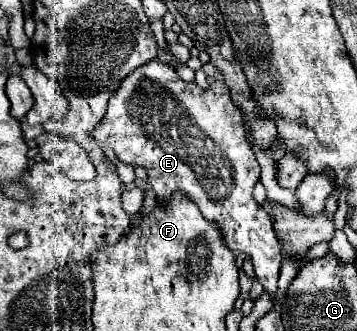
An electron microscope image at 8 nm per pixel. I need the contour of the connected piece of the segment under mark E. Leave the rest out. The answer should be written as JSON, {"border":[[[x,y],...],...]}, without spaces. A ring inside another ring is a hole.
{"border":[[[160,60],[146,62],[144,66],[140,66],[140,70],[132,70],[132,74],[128,74],[128,78],[120,82],[116,94],[112,94],[108,102],[106,116],[92,130],[92,136],[100,142],[100,146],[108,144],[122,162],[136,164],[138,160],[148,170],[150,186],[158,202],[162,202],[160,208],[168,204],[168,200],[176,190],[184,192],[200,208],[202,216],[218,226],[224,244],[232,252],[244,252],[252,258],[256,280],[264,286],[266,292],[276,294],[278,272],[286,254],[280,246],[280,240],[276,238],[270,216],[266,214],[264,206],[258,204],[252,196],[254,184],[260,180],[260,164],[254,156],[252,144],[248,144],[246,140],[242,114],[232,104],[230,90],[216,70],[214,70],[214,84],[208,90],[202,90],[200,86],[196,86],[196,82],[192,84],[182,82],[178,74],[164,62]]]}

